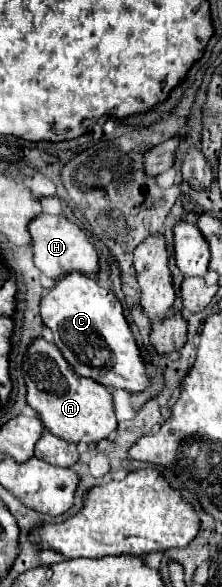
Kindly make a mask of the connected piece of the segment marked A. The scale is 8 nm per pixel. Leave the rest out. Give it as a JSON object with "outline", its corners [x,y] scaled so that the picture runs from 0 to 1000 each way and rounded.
{"outline":[[[176,576],[131,589],[104,617],[104,644],[122,651],[122,685],[176,702],[176,712],[230,739],[338,756],[437,756],[491,750],[518,736],[527,712],[500,668],[401,644],[338,637],[248,586]]]}

